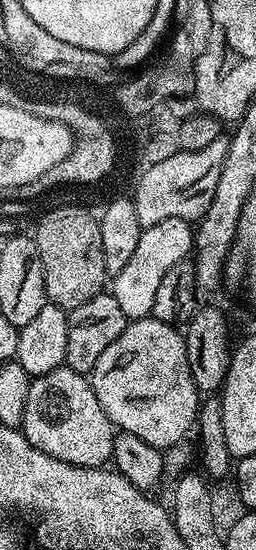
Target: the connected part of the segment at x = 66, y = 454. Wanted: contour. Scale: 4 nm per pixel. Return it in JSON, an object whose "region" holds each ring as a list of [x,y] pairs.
{"region":[[[68,366],[31,378],[20,430],[40,453],[48,453],[48,457],[56,457],[65,463],[101,467],[111,462],[116,428],[104,413],[89,378]]]}

